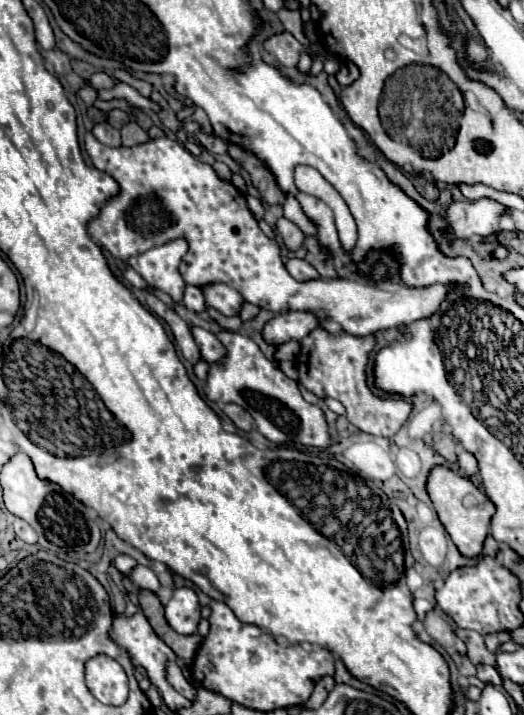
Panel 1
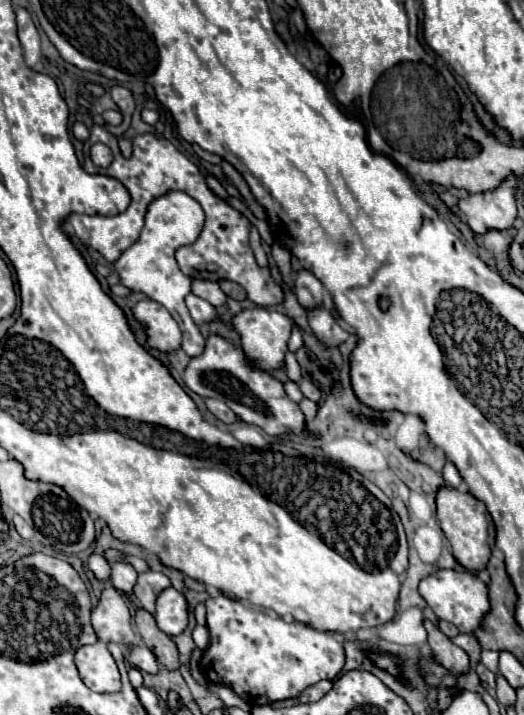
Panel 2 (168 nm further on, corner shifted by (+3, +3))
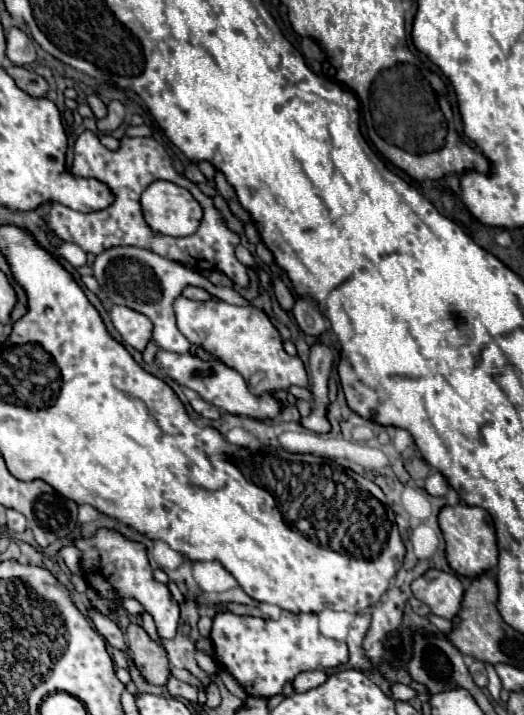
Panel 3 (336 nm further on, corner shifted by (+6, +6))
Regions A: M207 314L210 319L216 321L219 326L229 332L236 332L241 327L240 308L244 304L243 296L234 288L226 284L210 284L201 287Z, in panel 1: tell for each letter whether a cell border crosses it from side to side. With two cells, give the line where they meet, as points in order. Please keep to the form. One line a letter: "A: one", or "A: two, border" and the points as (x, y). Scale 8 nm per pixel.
A: two, border (207, 310), (213, 308), (225, 315), (238, 316)

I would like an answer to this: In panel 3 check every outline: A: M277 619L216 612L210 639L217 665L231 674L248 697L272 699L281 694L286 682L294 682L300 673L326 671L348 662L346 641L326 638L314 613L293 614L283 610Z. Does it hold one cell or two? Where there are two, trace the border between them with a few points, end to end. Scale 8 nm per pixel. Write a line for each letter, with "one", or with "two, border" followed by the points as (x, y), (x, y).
A: one

